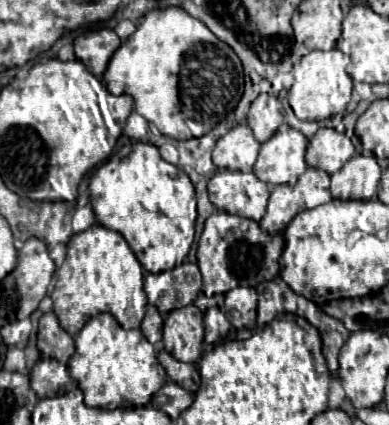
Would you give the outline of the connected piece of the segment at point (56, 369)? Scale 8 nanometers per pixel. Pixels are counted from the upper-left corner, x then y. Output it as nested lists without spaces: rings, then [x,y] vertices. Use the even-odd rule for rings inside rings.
[[[40,359],[30,371],[30,385],[40,399],[68,393],[74,387],[68,367],[56,359]]]

